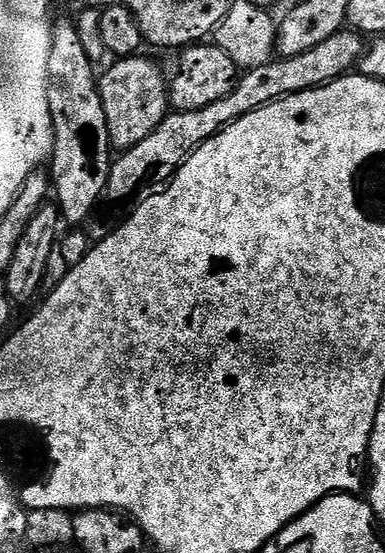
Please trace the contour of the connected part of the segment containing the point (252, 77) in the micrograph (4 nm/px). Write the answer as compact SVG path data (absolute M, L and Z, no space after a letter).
M341 30L326 38L326 42L314 46L314 50L306 50L306 54L273 58L267 64L247 69L237 79L234 90L226 94L226 98L213 102L210 106L202 106L202 110L169 111L154 130L154 134L150 134L150 138L142 138L138 146L123 149L113 159L103 199L86 224L86 230L93 236L91 239L96 242L104 240L115 228L120 227L145 193L171 180L178 168L181 168L210 137L218 135L228 124L262 106L273 104L275 100L293 96L296 92L320 88L339 76L349 75L357 67L365 51L366 40L361 33L355 30Z

